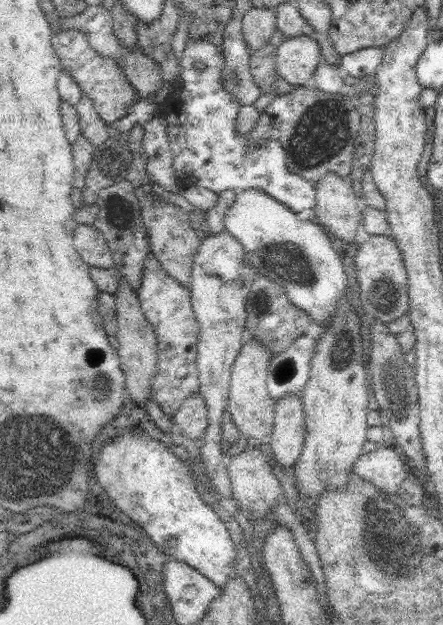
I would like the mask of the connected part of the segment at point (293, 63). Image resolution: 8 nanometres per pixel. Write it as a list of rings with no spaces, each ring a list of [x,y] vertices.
[[[308,35],[286,37],[274,55],[278,75],[292,87],[304,85],[322,63],[322,51],[318,41]]]

